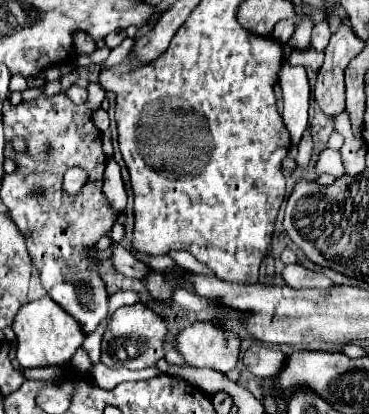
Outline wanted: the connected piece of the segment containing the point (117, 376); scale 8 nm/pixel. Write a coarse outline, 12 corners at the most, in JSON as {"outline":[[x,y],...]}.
{"outline":[[93,366],[99,388],[113,390],[127,380],[149,380],[161,372],[155,366],[143,370],[111,370]]}

